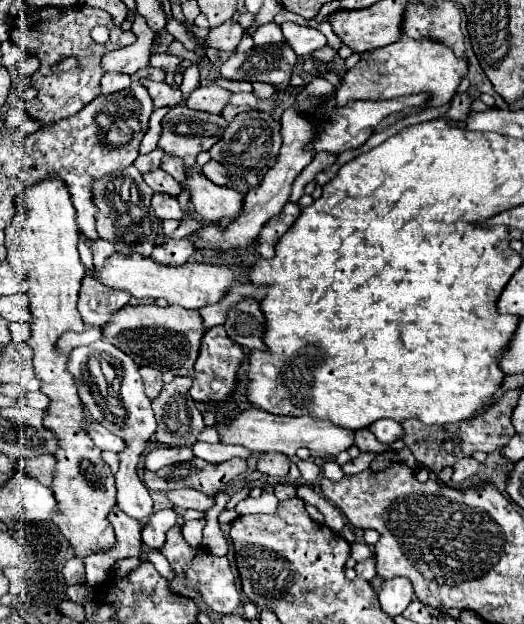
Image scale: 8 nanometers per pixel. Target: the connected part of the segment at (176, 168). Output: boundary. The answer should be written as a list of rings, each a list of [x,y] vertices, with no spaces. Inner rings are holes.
[[[165,155],[165,157],[163,157],[163,165],[161,165],[161,169],[163,169],[165,173],[169,173],[169,175],[171,175],[175,181],[179,181],[179,183],[183,183],[185,177],[187,177],[181,159],[173,159],[171,155]]]

